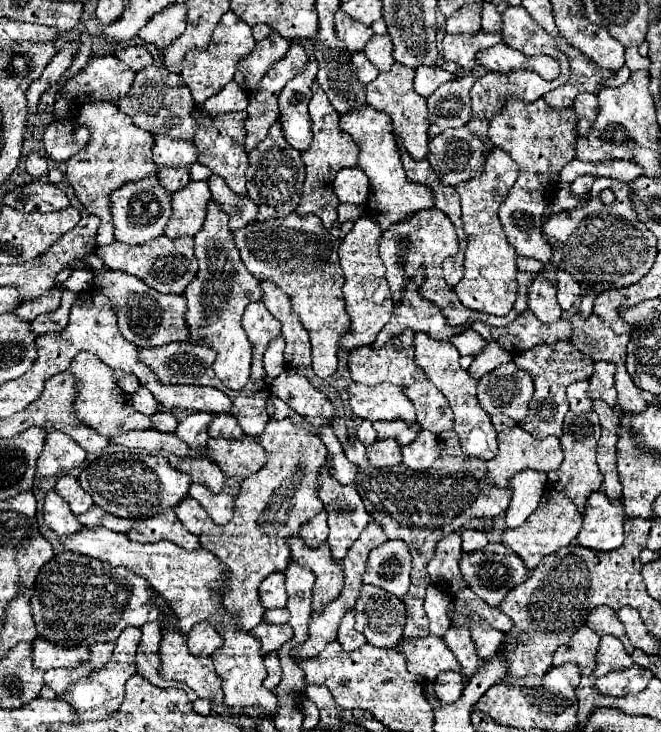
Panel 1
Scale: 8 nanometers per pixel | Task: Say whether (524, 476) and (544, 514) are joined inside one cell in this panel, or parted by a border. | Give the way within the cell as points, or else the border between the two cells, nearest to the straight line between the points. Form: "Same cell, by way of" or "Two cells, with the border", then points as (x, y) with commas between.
Two cells, with the border (507, 528), (516, 529), (525, 523), (529, 515), (537, 508), (547, 487)

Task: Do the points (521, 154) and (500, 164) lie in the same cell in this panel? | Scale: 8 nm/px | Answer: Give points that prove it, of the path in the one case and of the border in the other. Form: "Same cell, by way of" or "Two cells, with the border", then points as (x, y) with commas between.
Two cells, with the border (495, 148), (499, 148), (507, 153), (518, 165), (517, 180), (509, 189), (507, 198), (501, 203), (498, 210), (501, 225), (510, 243)

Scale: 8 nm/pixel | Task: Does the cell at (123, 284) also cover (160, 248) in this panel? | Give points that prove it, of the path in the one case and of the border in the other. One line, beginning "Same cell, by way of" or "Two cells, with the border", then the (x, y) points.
Two cells, with the border (104, 267), (124, 271), (129, 275), (138, 277), (147, 285), (159, 291), (159, 293), (184, 294)

